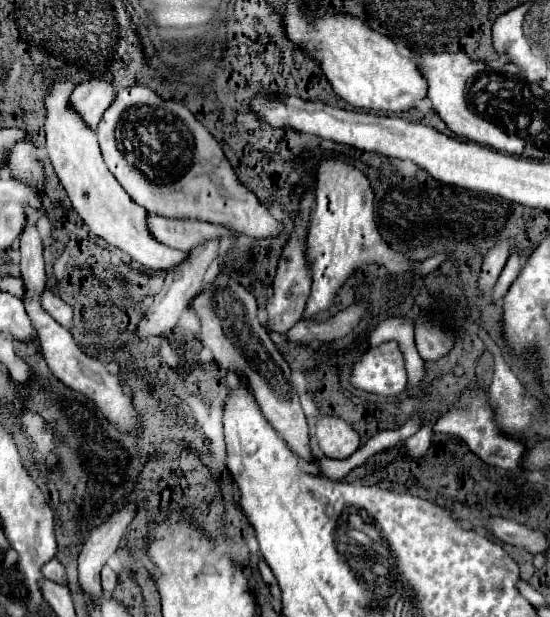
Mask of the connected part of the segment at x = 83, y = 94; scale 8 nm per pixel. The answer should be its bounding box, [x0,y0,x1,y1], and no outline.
[72,78,114,130]

